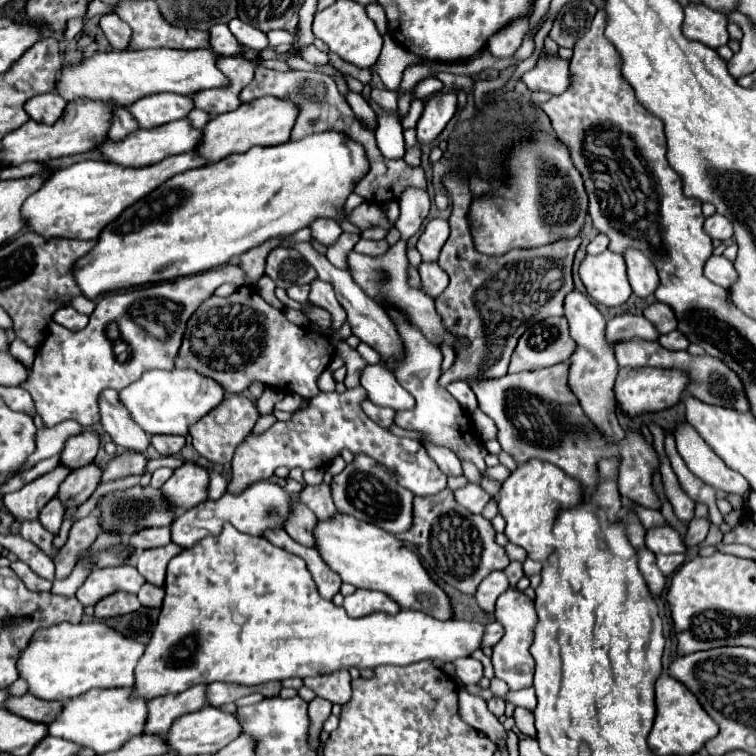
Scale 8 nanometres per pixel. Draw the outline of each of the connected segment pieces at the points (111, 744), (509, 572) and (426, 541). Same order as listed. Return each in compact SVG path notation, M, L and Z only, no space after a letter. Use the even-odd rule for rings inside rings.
M92 688L84 696L68 700L60 716L48 724L50 736L58 736L76 742L84 748L92 748L96 754L110 752L126 744L126 740L144 734L146 724L146 700L132 696L134 688ZM70 734L70 736L62 736Z
M510 562L510 566L504 570L504 574L508 576L510 586L516 586L518 580L524 576L524 572L522 572L522 564L520 564L520 562Z
M442 490L434 496L414 498L414 524L410 530L398 534L402 542L408 542L418 550L422 562L436 572L436 576L458 588L464 594L474 594L478 584L494 570L508 566L508 556L502 546L494 542L494 528L490 520L480 514L466 512L452 496L452 490Z

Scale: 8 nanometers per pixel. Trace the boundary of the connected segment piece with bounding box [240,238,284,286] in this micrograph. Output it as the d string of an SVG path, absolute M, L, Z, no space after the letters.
M274 238L274 240L268 240L262 246L252 248L250 252L246 252L246 254L240 256L242 270L246 272L246 284L256 286L258 278L264 274L264 262L266 262L268 252L274 250L274 248L278 248L282 242L284 242L284 238Z

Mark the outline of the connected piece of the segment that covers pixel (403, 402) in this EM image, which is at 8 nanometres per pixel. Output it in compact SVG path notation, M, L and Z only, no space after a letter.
M382 362L366 366L360 374L360 384L368 392L368 398L378 406L388 406L394 410L414 408L414 398L398 384L394 374Z

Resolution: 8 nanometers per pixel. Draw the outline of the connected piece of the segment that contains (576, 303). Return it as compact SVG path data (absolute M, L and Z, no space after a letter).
M572 290L564 300L564 316L570 322L570 336L576 342L576 350L570 356L570 388L580 398L586 416L612 440L622 440L622 426L618 422L618 404L614 396L614 382L618 364L612 346L606 342L606 318L596 306L578 290Z

